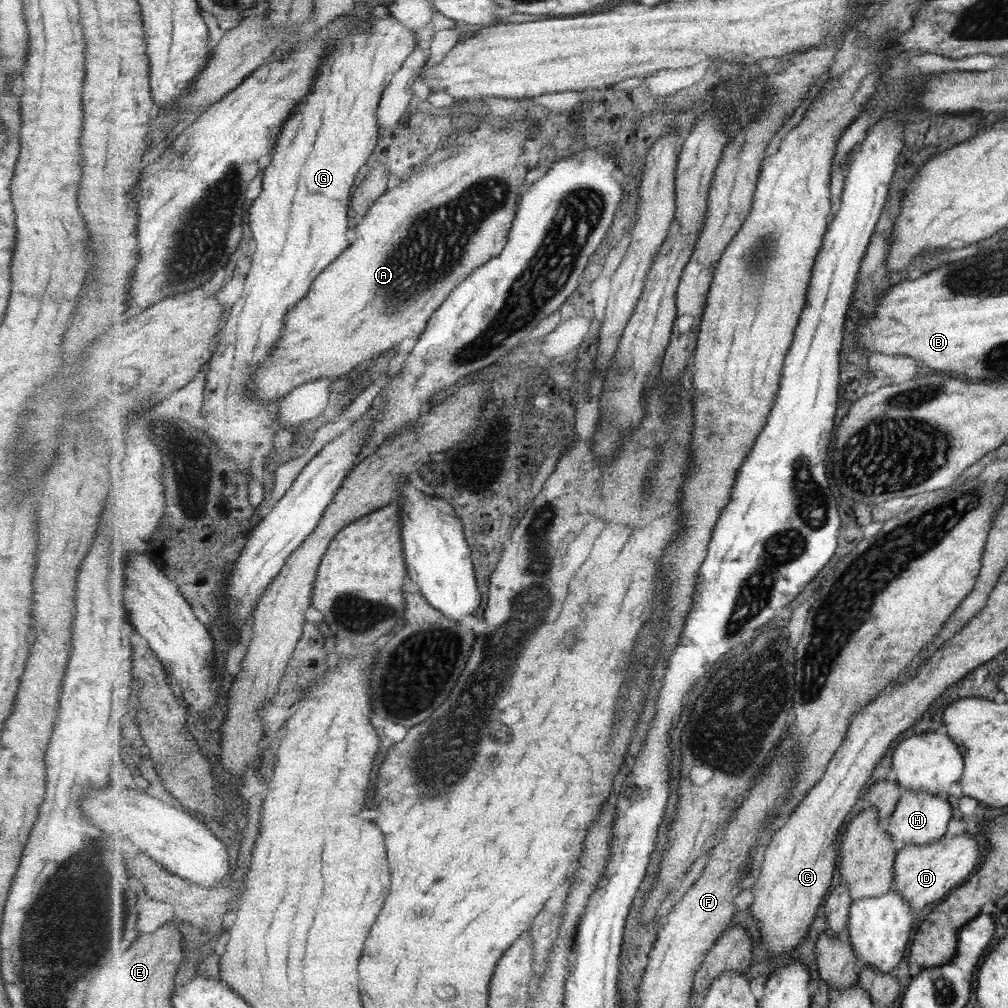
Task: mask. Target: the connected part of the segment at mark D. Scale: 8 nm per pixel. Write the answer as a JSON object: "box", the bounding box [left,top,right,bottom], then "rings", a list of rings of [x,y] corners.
{"box":[892,833,983,913],"rings":[[[968,833],[947,835],[929,845],[909,844],[900,849],[897,854],[896,882],[892,891],[904,896],[912,904],[914,913],[917,913],[928,904],[947,898],[971,878],[971,872],[975,872],[973,868],[981,862],[981,856],[983,856],[983,850],[979,840]]]}

